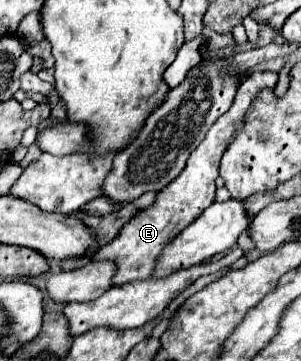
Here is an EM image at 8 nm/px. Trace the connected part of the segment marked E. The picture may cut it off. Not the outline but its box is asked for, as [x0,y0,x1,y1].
[93,71,277,285]

